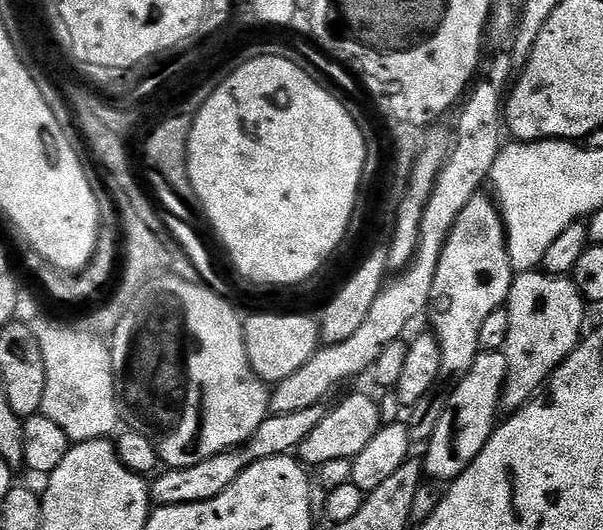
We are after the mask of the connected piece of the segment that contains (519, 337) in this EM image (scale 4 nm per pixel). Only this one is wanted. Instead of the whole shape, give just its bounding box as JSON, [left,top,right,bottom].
[501,270,585,414]

